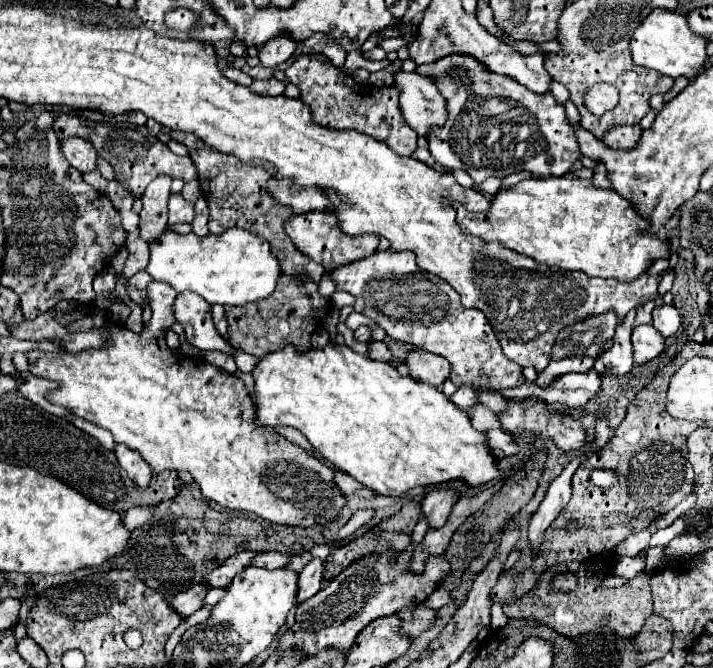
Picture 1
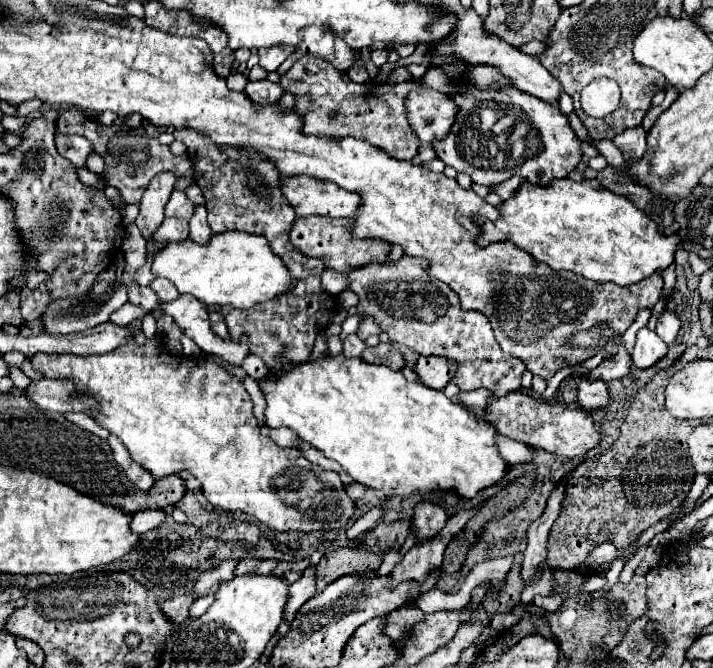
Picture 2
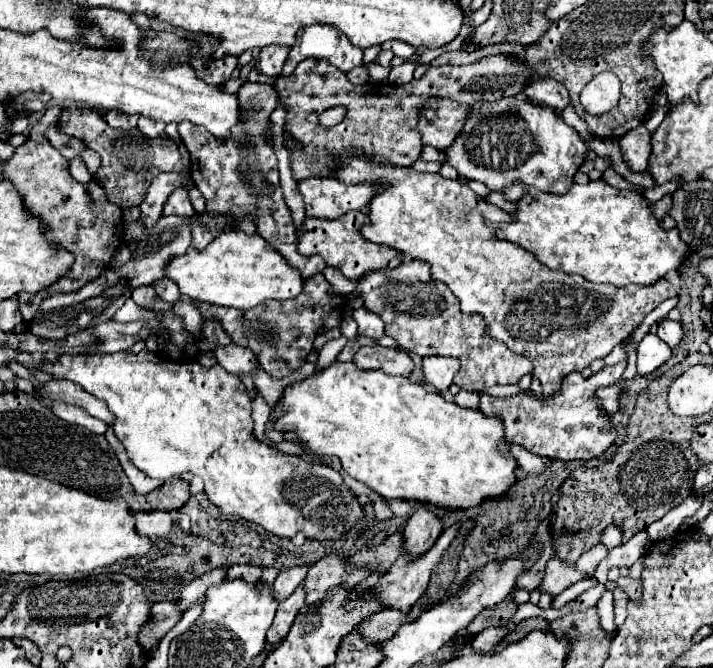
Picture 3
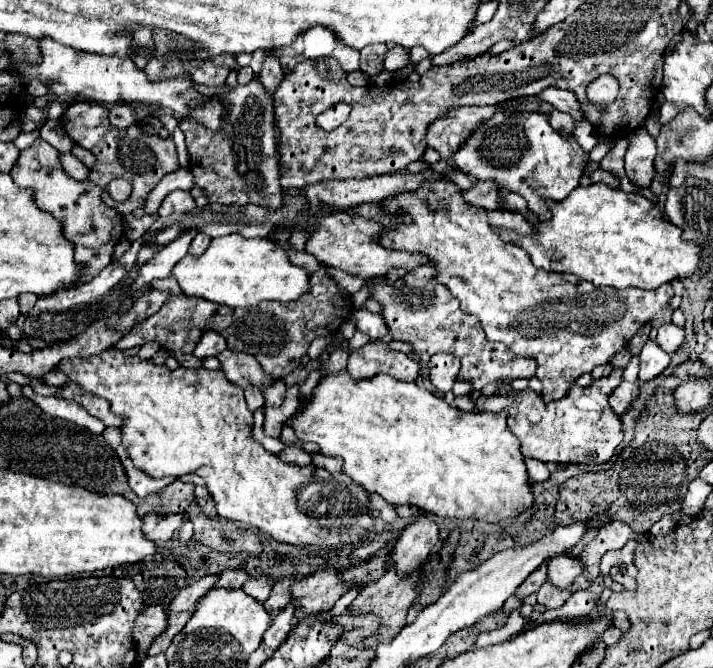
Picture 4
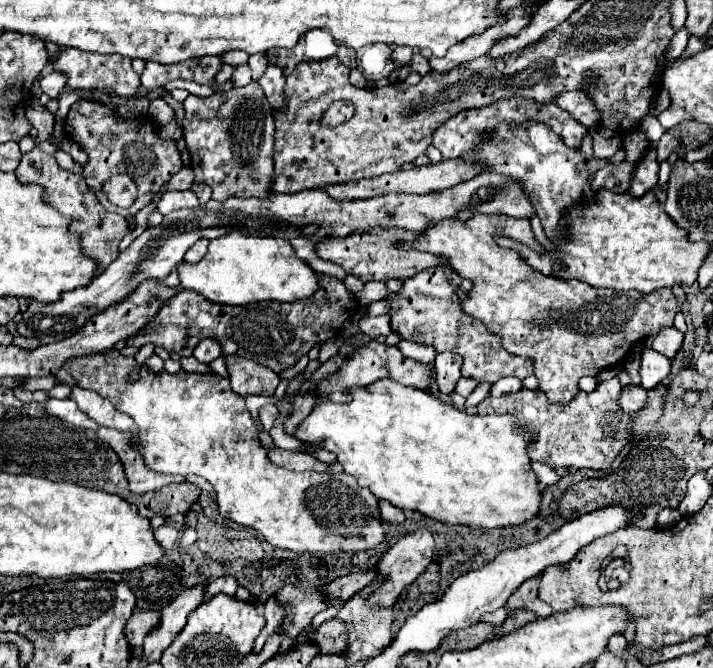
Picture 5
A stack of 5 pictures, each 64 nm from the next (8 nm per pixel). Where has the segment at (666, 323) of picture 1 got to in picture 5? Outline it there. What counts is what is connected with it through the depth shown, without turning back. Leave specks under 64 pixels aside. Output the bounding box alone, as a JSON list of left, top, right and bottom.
[652,328,684,360]

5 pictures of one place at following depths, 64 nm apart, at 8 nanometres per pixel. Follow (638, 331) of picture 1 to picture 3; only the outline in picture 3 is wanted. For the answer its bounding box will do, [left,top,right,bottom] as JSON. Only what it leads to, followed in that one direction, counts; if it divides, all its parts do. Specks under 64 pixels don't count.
[638,334,670,376]

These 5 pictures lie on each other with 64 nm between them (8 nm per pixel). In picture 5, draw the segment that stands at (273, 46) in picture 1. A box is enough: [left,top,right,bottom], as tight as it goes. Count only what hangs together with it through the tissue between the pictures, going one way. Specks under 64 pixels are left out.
[260,66,286,112]

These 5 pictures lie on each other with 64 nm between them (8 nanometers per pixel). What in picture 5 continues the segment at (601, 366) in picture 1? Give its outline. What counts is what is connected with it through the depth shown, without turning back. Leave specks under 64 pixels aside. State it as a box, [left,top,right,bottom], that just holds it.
[506,378,634,472]

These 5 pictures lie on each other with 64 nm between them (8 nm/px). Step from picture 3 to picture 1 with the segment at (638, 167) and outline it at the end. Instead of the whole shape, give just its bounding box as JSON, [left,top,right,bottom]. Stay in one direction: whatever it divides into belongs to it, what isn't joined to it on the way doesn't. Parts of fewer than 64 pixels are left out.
[604,124,642,148]

